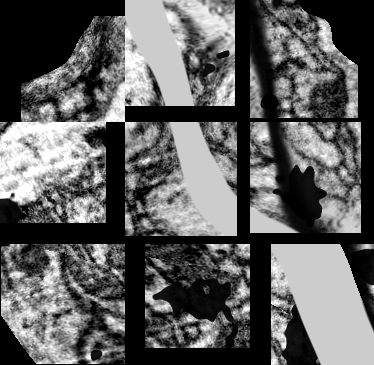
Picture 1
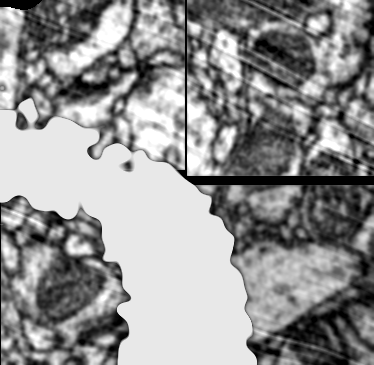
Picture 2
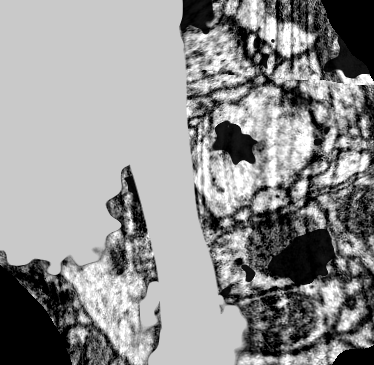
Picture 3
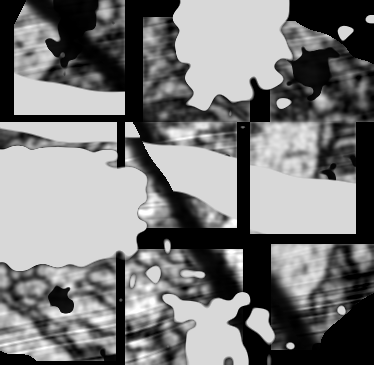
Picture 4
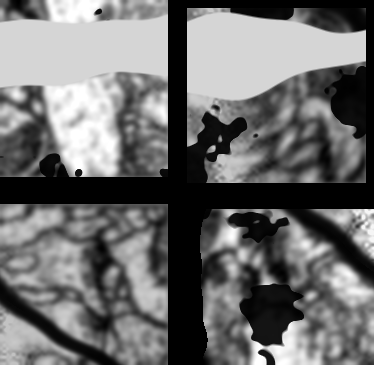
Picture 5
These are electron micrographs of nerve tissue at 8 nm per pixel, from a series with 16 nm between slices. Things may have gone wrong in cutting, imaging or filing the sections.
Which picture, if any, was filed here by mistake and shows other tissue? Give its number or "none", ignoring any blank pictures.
none

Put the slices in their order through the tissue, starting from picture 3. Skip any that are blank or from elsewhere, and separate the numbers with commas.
3, 1, 5, 2, 4

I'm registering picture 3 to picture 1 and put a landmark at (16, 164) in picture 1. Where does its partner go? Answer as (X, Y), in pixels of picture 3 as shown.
(130, 334)

